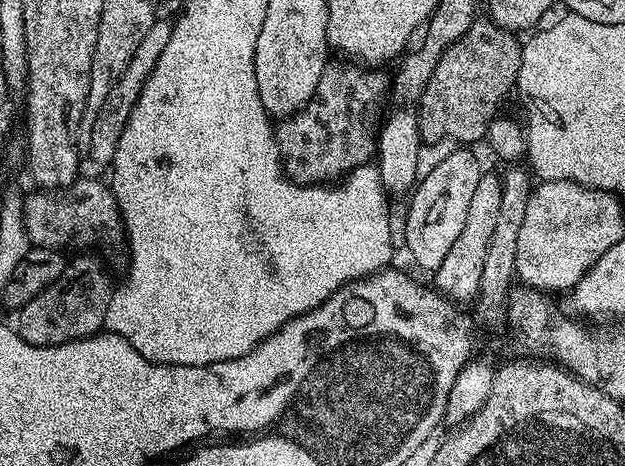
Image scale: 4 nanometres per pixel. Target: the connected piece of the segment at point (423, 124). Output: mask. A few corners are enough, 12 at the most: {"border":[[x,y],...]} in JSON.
{"border":[[478,18],[416,109],[422,141],[484,141],[522,41]]}

